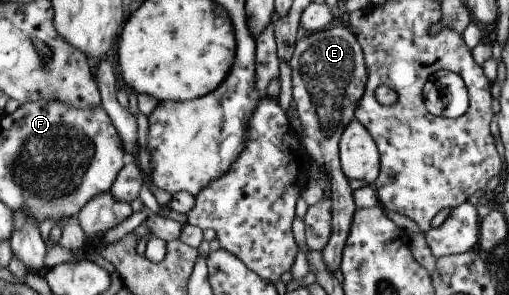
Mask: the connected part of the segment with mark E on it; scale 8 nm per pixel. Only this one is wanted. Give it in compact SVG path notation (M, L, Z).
M344 27L321 30L302 37L288 61L292 81L292 100L296 109L302 136L299 137L301 150L306 150L309 158L325 175L330 183L331 232L321 256L327 270L333 274L339 267L341 251L349 232L353 211L352 190L349 181L342 174L338 143L342 131L353 120L353 114L366 83L363 55L354 34Z

